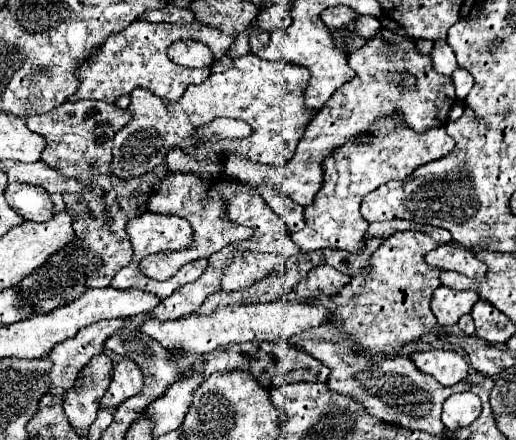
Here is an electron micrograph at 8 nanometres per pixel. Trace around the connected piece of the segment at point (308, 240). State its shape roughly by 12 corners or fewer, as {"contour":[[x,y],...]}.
{"contour":[[380,119],[324,159],[298,247],[360,253],[364,195],[442,159],[446,127]]}

